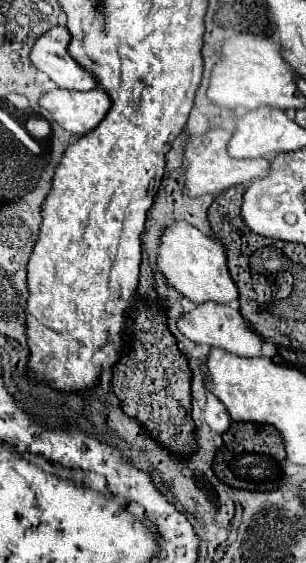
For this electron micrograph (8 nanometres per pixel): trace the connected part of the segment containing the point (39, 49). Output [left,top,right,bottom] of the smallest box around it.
[31,27,97,91]

